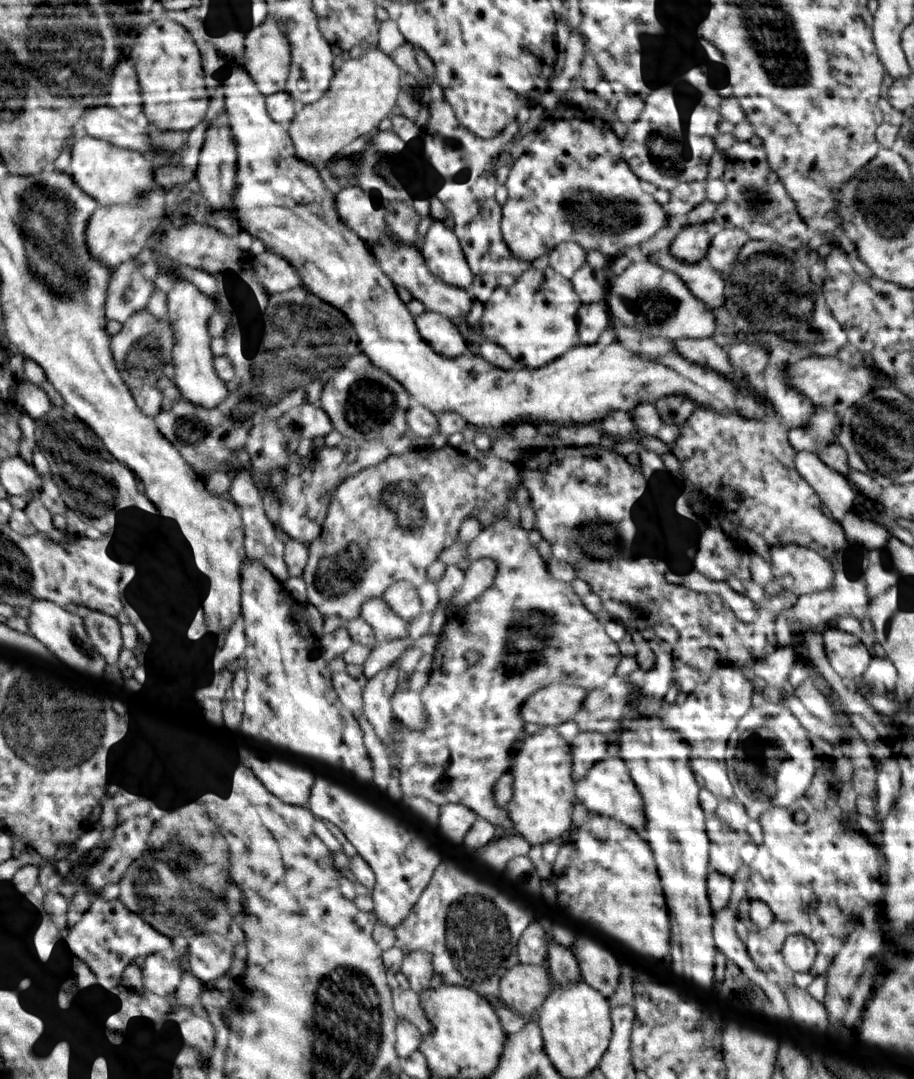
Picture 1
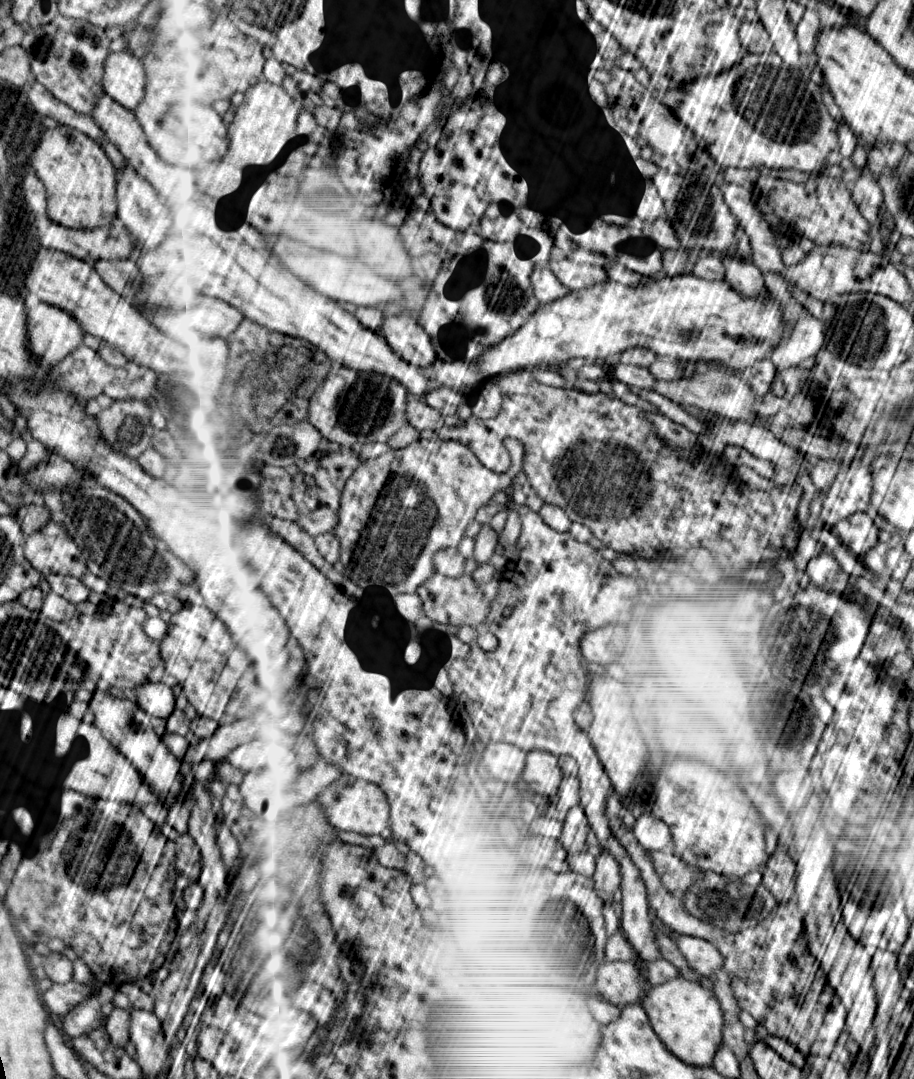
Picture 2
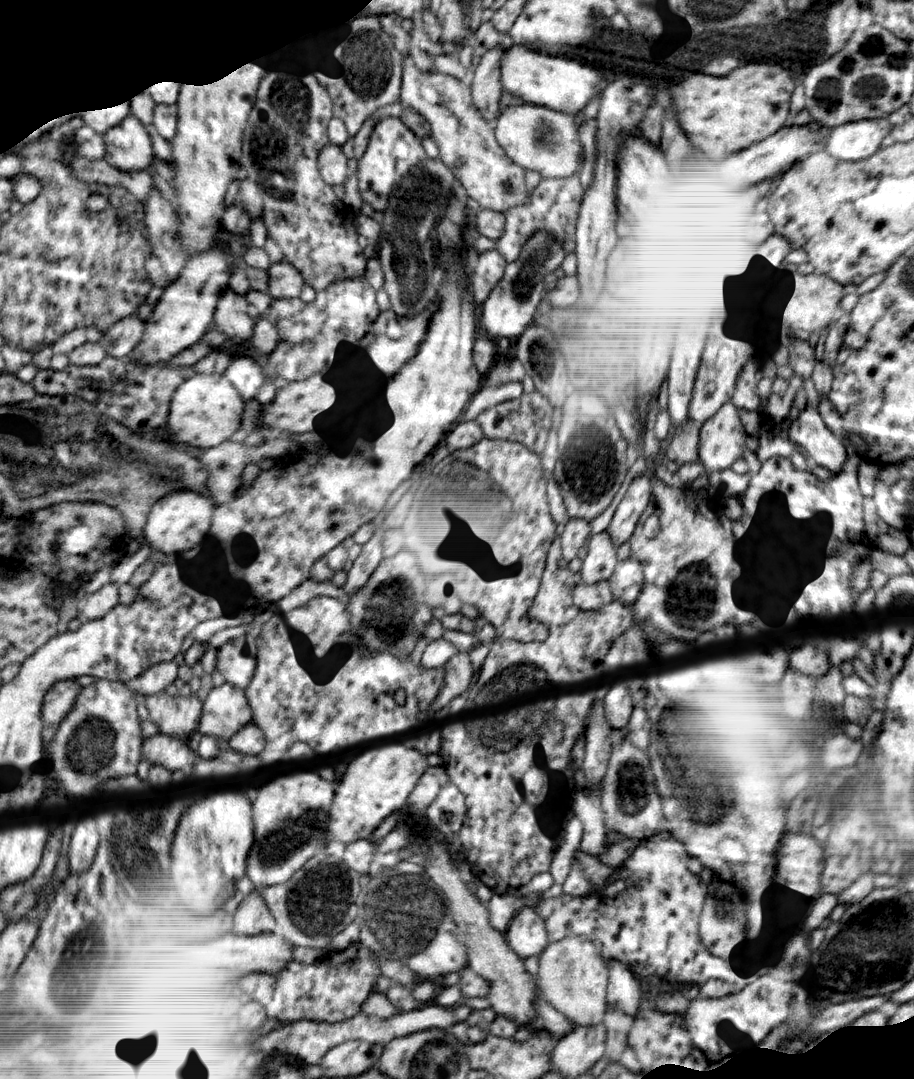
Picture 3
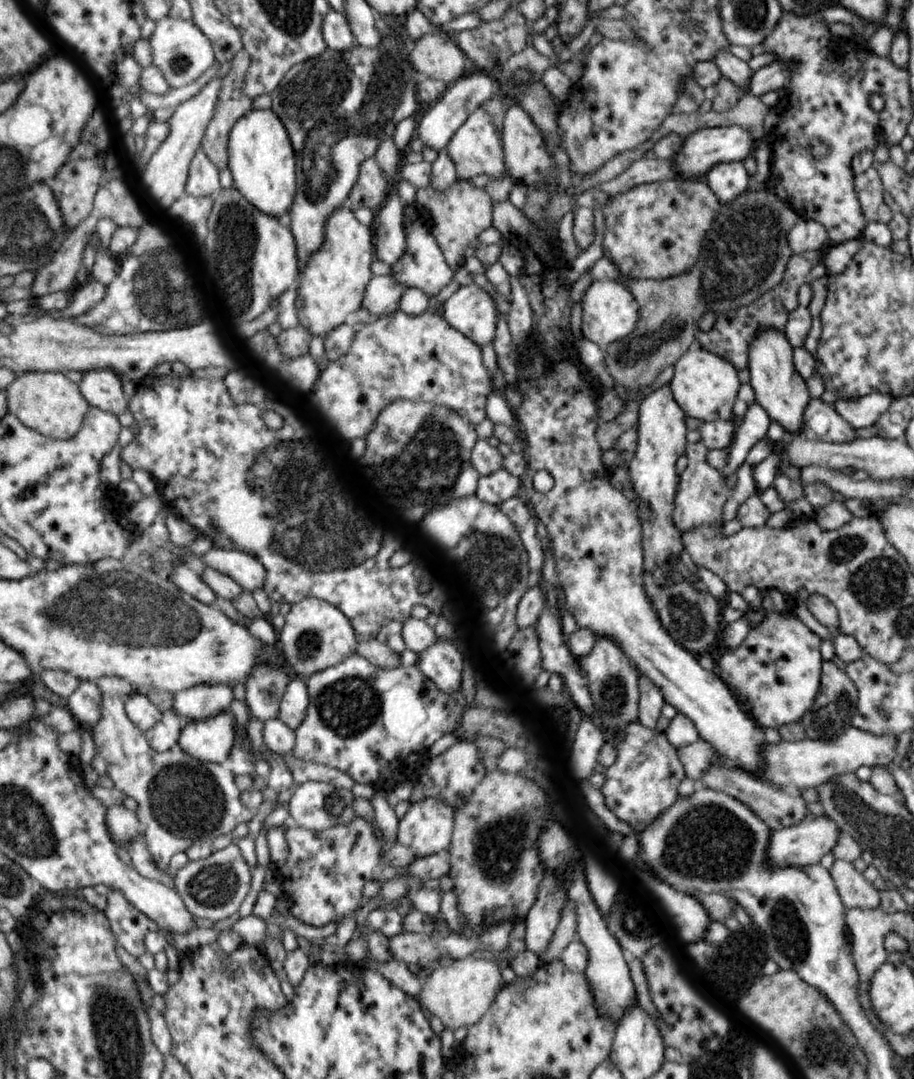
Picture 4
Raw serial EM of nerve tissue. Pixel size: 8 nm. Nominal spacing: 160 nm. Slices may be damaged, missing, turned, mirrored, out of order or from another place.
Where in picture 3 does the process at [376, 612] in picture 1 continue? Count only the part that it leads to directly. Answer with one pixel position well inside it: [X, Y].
[389, 610]

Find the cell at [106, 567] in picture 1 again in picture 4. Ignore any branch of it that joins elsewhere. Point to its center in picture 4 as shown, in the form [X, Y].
[881, 602]

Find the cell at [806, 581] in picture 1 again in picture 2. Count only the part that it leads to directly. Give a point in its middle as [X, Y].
[789, 464]

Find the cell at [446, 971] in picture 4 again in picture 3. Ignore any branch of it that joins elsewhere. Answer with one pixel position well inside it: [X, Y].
[811, 302]

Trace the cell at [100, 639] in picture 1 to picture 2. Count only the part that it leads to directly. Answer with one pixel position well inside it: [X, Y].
[157, 700]

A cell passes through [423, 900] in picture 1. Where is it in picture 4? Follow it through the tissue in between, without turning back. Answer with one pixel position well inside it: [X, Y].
[475, 148]

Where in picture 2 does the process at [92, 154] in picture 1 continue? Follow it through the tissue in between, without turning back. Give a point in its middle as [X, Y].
[65, 281]

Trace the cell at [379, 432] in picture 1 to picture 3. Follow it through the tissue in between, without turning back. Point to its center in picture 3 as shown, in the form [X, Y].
[591, 464]

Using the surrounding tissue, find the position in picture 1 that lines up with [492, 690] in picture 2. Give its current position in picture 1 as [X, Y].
[429, 746]

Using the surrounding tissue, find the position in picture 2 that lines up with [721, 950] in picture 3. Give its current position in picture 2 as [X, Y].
[904, 340]

